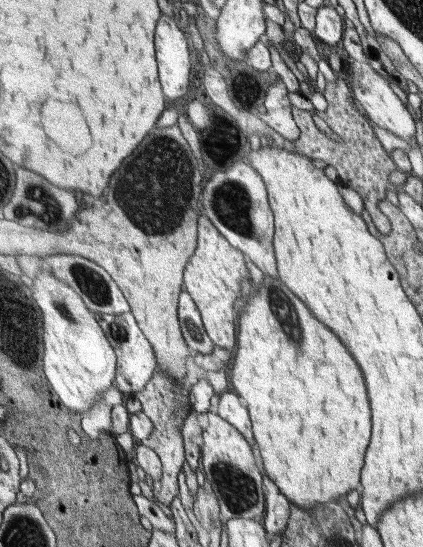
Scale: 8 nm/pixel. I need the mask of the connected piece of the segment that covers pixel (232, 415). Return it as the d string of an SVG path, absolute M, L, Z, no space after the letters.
M225 392L220 395L217 413L229 420L250 441L255 454L259 454L259 446L254 436L250 411L246 402L236 393Z

